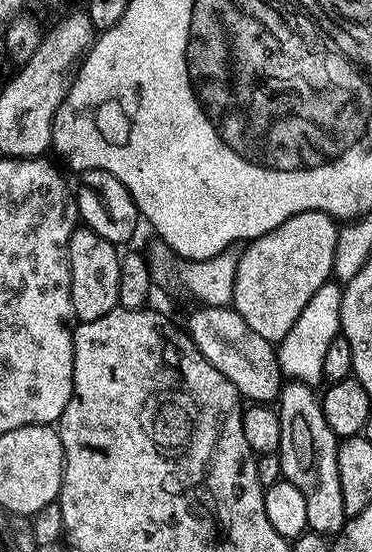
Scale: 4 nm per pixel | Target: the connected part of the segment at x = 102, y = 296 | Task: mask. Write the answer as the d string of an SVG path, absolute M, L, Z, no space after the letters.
M77 225L70 233L68 257L74 316L83 323L107 317L107 313L111 313L119 306L121 255L118 244L107 241L107 237L99 237L99 233L95 233L87 226Z

